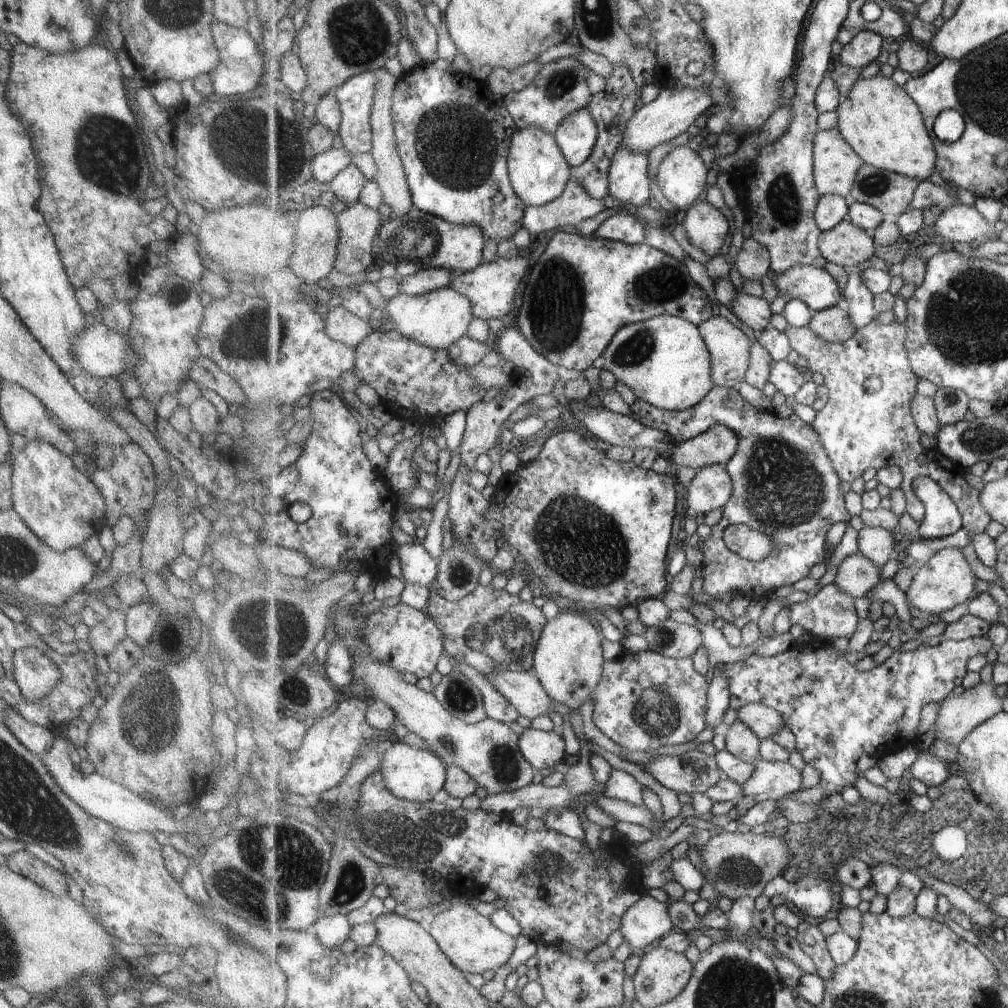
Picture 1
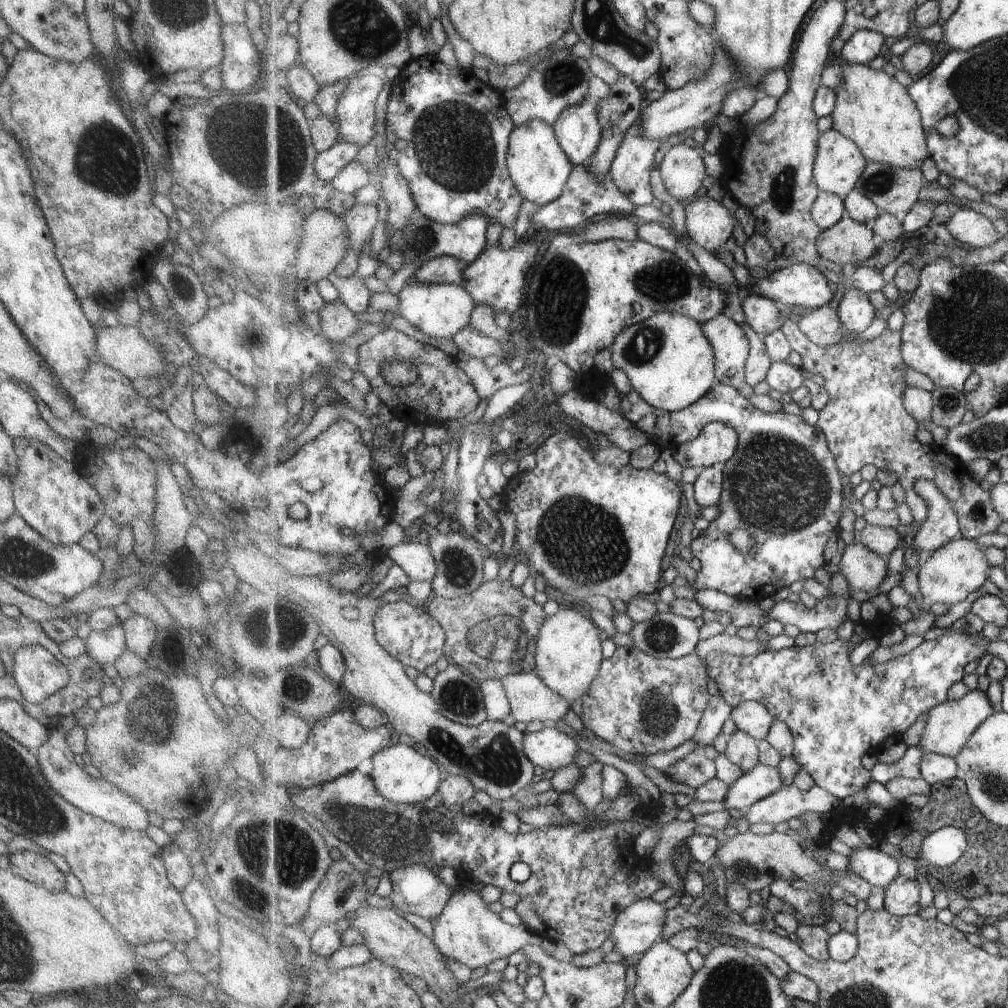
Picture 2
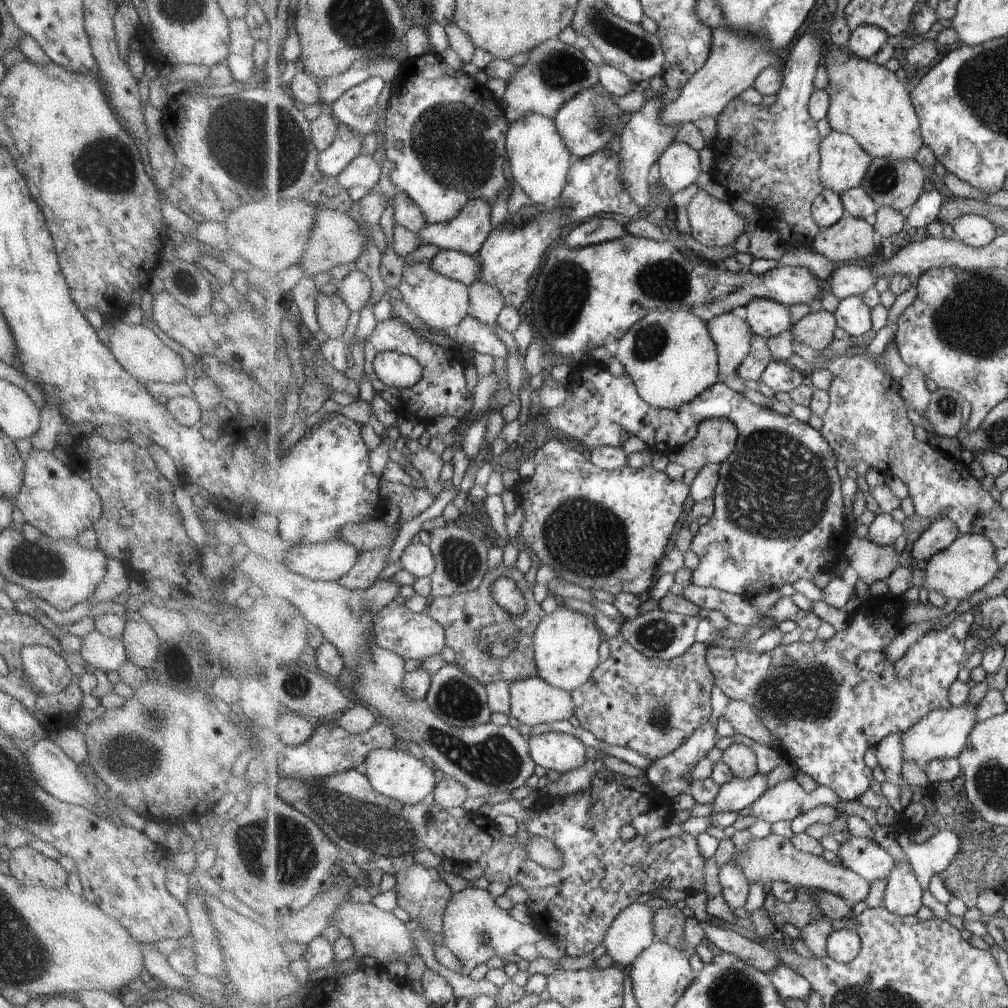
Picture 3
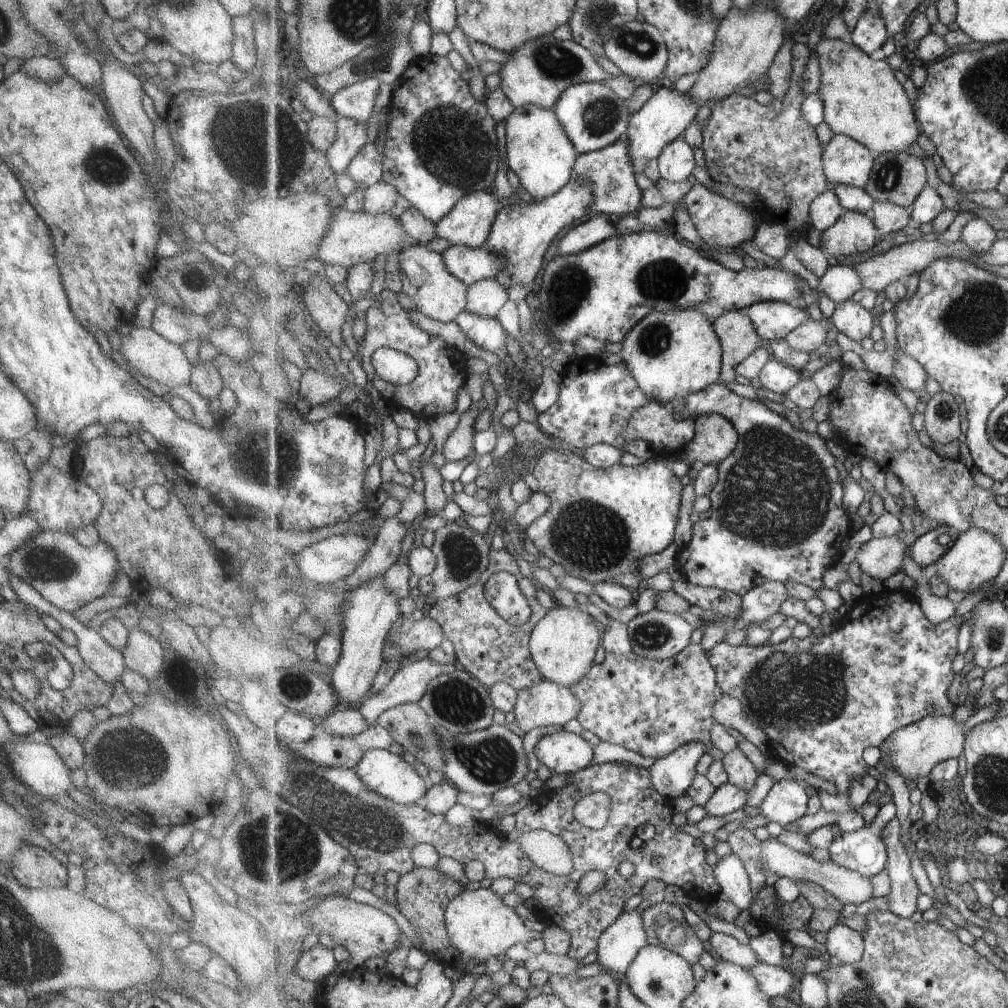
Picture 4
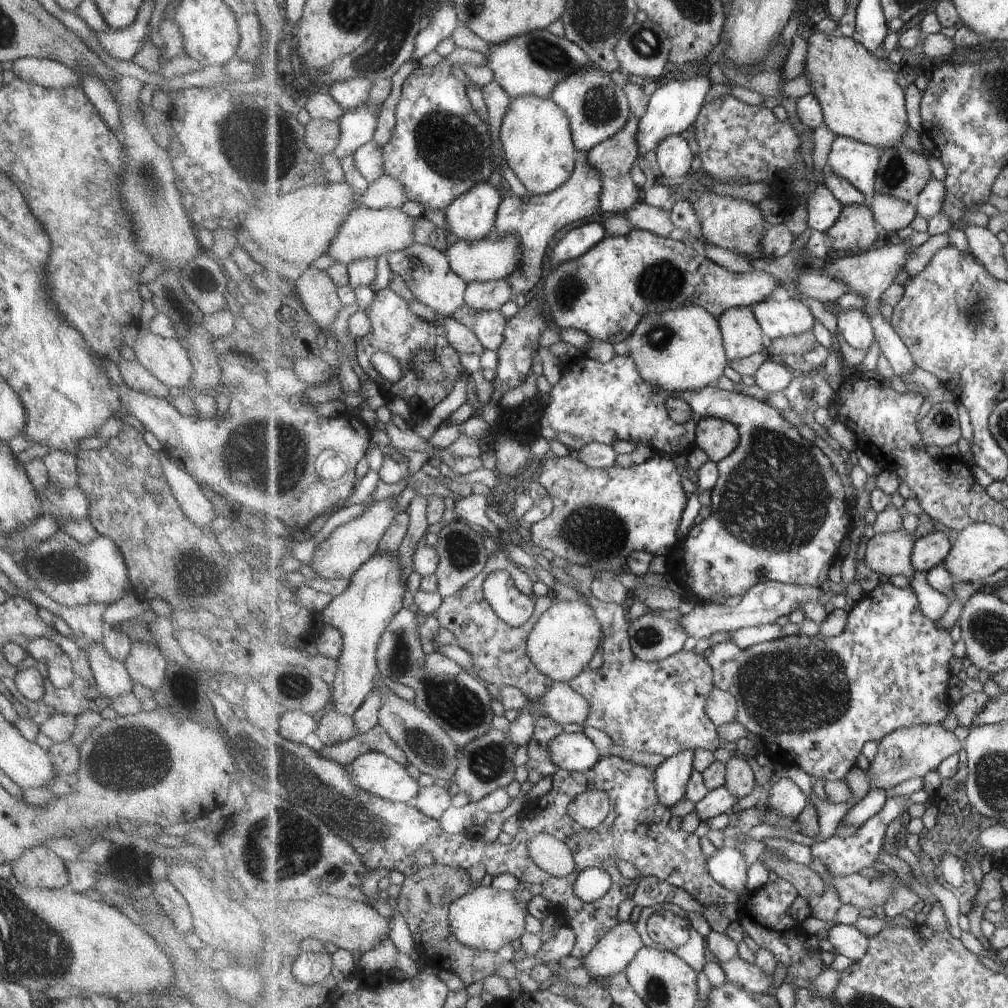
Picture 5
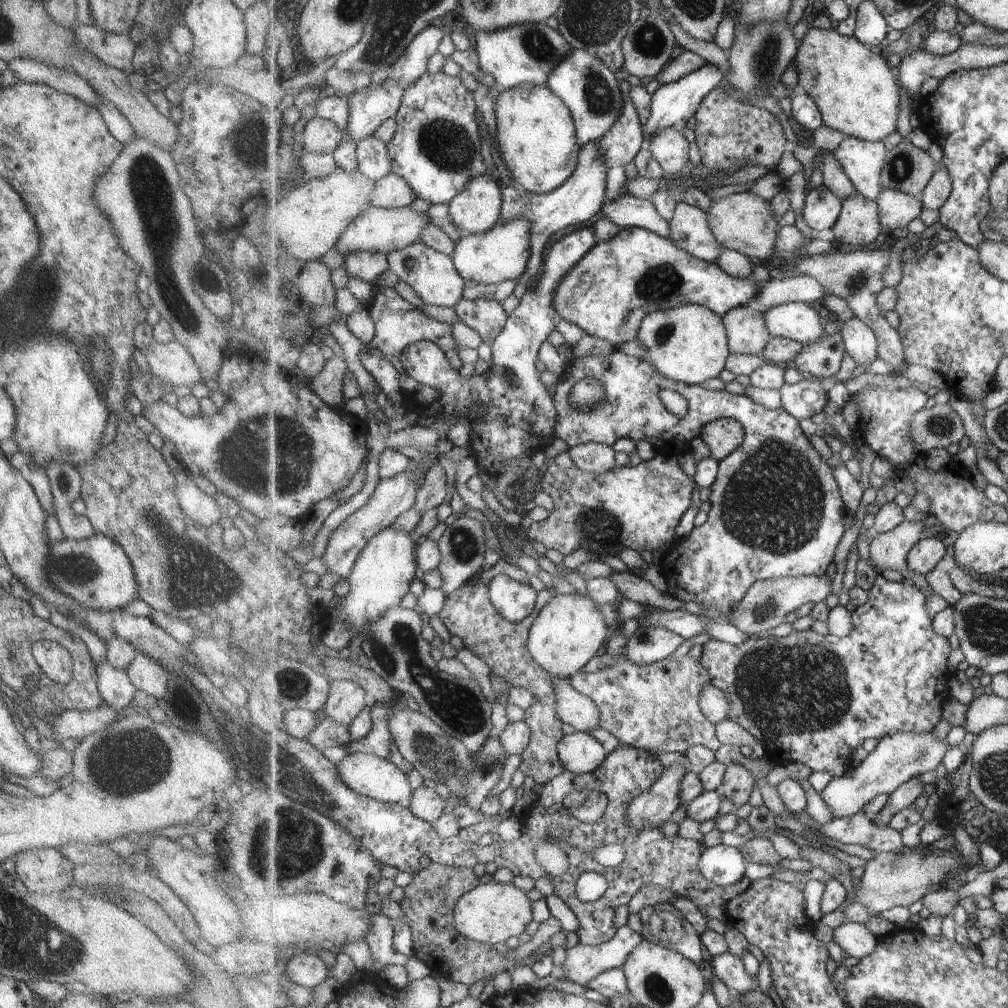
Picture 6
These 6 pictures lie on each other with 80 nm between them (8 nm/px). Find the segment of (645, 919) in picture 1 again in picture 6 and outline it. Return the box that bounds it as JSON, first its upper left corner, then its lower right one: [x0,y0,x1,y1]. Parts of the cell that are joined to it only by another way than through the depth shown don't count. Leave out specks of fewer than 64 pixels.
[557,923,643,986]

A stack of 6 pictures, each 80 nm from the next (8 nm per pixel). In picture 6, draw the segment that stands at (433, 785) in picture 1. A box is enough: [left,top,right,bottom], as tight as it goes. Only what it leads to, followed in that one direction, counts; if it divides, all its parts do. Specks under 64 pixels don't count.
[337,753,413,803]

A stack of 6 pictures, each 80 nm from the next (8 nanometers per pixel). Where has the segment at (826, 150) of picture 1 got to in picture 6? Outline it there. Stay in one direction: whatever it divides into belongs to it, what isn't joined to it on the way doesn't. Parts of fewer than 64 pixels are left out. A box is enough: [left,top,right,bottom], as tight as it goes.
[834,137,888,201]

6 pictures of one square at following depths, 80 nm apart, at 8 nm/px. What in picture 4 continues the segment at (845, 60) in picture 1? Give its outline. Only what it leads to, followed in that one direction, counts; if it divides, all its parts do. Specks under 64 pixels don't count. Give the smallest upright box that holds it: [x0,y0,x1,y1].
[848,4,890,54]

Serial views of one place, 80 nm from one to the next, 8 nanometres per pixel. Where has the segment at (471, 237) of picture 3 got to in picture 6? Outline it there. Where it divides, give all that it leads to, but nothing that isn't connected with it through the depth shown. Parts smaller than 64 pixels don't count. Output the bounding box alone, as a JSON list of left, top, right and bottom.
[450,176,502,234]

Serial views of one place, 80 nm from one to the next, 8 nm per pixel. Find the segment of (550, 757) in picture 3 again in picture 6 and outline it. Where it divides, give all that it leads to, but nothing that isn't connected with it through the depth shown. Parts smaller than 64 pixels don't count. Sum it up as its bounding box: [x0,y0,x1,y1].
[558,731,608,773]

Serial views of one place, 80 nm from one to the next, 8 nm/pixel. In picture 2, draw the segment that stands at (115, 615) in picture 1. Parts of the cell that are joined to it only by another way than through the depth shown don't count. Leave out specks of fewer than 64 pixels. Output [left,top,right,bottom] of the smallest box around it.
[84,622,124,668]

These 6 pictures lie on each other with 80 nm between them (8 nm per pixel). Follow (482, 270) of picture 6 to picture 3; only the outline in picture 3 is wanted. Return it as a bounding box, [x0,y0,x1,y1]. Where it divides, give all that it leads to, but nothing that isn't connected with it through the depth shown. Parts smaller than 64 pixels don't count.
[431,249,481,286]

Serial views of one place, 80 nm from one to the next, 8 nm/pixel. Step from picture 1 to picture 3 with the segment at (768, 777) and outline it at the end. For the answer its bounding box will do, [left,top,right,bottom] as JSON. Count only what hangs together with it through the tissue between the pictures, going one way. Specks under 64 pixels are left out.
[712,772,771,812]

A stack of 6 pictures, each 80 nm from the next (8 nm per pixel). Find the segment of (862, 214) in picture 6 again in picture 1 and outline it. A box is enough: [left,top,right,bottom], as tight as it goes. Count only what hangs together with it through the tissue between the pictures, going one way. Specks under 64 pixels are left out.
[820,220,875,267]

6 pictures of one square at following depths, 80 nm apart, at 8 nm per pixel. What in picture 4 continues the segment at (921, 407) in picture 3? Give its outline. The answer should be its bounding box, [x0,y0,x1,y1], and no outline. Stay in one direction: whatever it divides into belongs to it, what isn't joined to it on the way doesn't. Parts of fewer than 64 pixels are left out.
[894,348,927,400]

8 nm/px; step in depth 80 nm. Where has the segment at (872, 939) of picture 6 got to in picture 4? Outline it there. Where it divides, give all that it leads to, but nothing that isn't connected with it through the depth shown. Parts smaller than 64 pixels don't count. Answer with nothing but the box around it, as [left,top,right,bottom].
[824,924,865,965]

